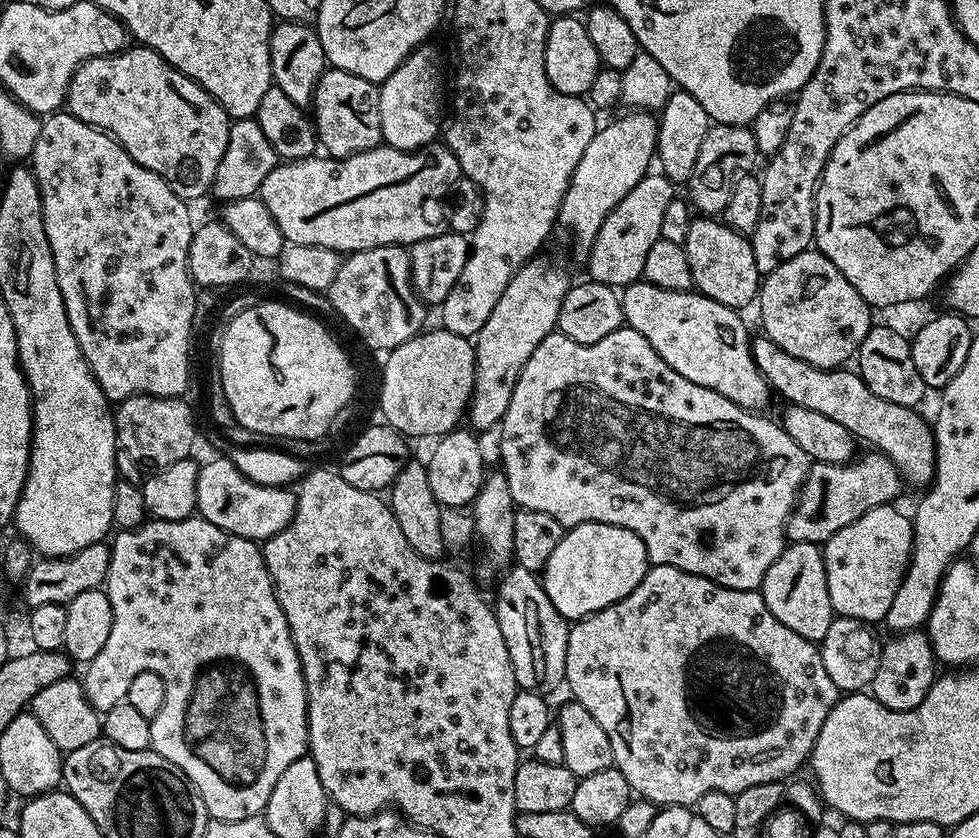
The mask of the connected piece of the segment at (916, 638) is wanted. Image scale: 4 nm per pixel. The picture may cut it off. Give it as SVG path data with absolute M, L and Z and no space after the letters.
M924 630L902 632L885 639L881 662L870 685L870 695L890 710L914 710L926 698L930 686L938 675L938 661L932 652L932 642Z

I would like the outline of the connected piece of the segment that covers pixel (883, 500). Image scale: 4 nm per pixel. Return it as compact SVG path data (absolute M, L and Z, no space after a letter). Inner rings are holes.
M875 450L865 453L847 464L813 463L809 467L786 525L786 536L791 543L823 546L842 526L850 526L850 522L862 518L866 510L895 501L902 485L900 471L882 453Z

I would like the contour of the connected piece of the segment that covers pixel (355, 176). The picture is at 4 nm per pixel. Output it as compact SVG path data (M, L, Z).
M433 142L427 148L417 148L414 152L403 152L397 148L377 146L365 152L347 156L344 160L333 160L317 154L309 156L307 160L290 160L277 163L276 168L270 170L270 174L266 174L266 182L262 182L258 195L261 202L266 206L266 210L270 210L270 214L274 214L274 222L278 222L278 230L282 230L284 239L288 244L322 246L334 250L338 254L351 254L378 246L390 246L391 244L411 246L417 244L420 240L425 240L445 231L446 208L444 212L444 199L447 198L448 191L451 188L453 191L459 185L461 179L462 173L458 166L458 158L454 158L454 154L448 149L448 145L443 142Z

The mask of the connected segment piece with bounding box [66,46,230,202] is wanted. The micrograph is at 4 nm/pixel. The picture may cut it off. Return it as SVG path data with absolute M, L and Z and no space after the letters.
M132 46L114 56L85 60L68 87L66 108L82 122L114 137L138 166L154 170L178 198L193 202L199 196L207 197L211 193L218 162L222 162L222 154L226 154L230 117L205 88L166 63L153 48Z

